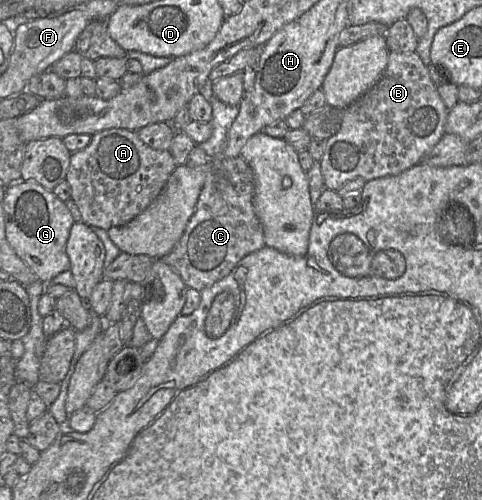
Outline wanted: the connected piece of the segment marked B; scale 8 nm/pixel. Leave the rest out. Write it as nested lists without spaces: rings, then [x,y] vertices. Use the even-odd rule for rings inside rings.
[[[390,51],[386,69],[378,82],[358,100],[344,108],[339,131],[326,140],[324,153],[319,161],[324,178],[324,188],[337,191],[357,177],[366,181],[398,175],[418,164],[445,134],[449,109],[444,104],[437,86],[432,81],[428,66],[416,52]]]

